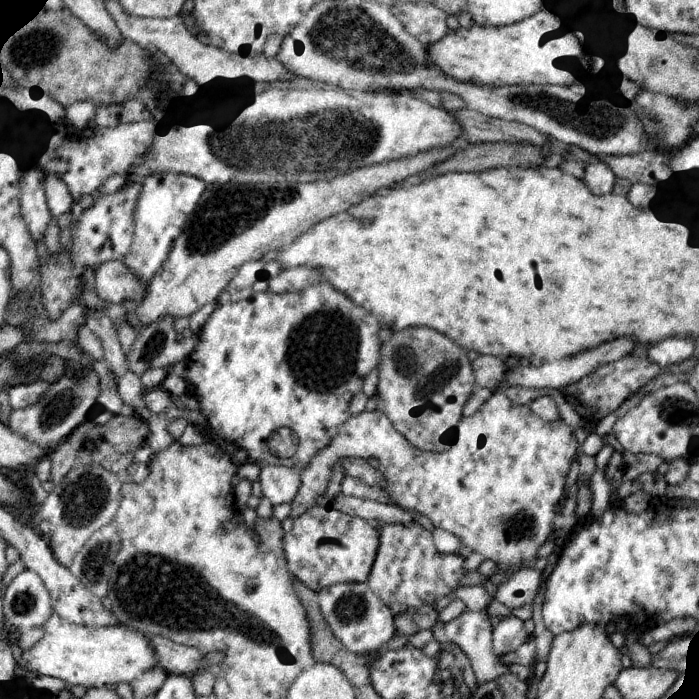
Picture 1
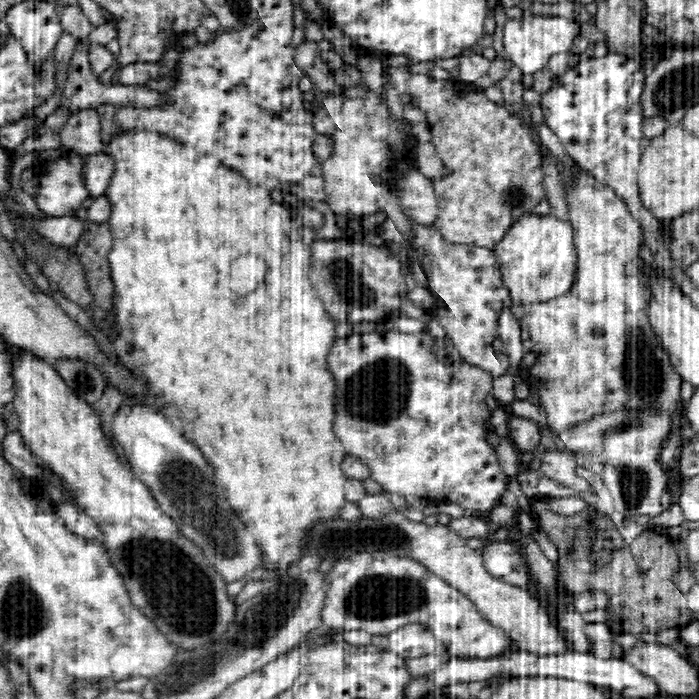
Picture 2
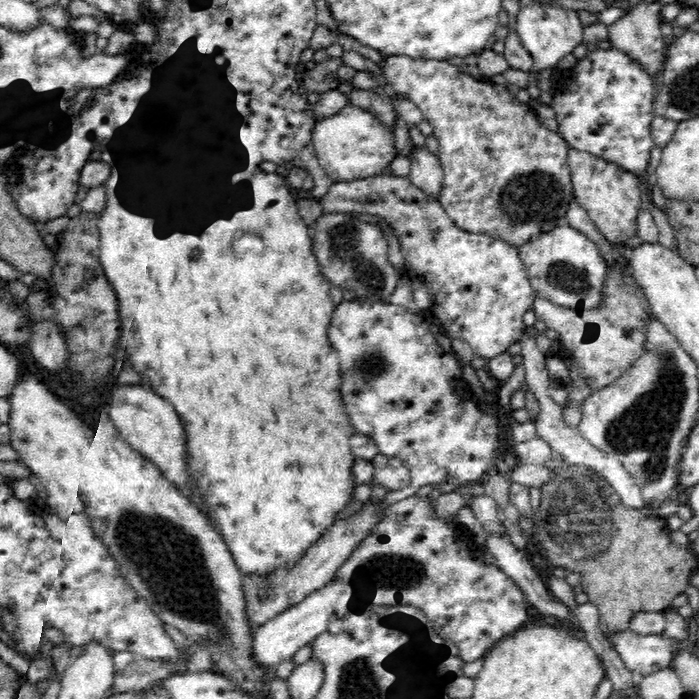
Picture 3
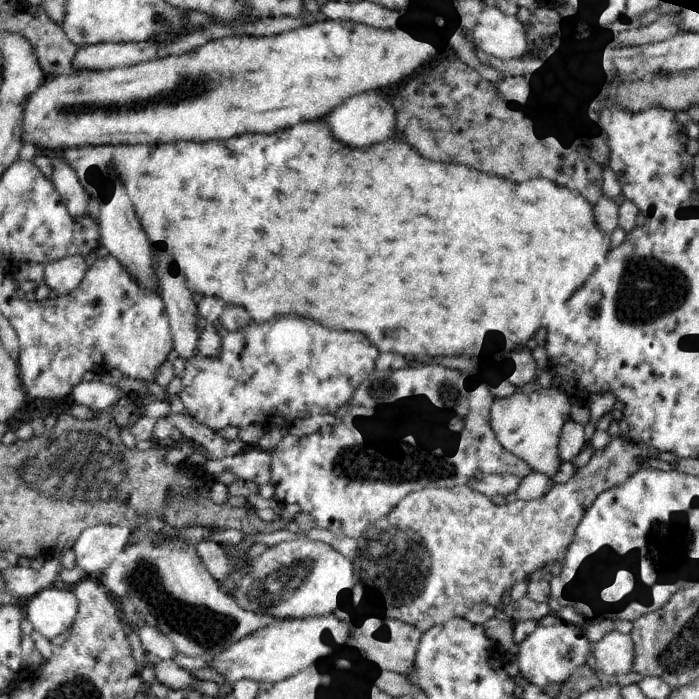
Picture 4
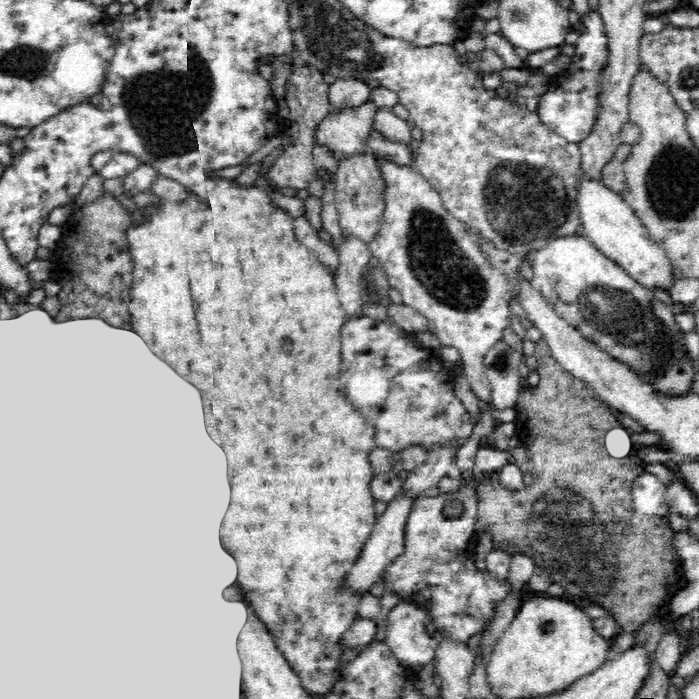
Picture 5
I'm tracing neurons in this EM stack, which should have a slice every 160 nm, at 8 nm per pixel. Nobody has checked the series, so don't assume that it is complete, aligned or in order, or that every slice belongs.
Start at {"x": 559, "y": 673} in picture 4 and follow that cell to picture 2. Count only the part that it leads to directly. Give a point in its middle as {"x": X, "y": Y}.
{"x": 531, "y": 42}

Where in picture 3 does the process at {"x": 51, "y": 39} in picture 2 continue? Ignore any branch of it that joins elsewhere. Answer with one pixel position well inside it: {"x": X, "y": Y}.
{"x": 10, "y": 13}

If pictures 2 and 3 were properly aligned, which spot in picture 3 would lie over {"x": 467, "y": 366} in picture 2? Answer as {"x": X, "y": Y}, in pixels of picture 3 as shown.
{"x": 462, "y": 337}

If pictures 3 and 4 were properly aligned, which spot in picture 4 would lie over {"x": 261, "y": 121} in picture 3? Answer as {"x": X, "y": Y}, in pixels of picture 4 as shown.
{"x": 583, "y": 357}

